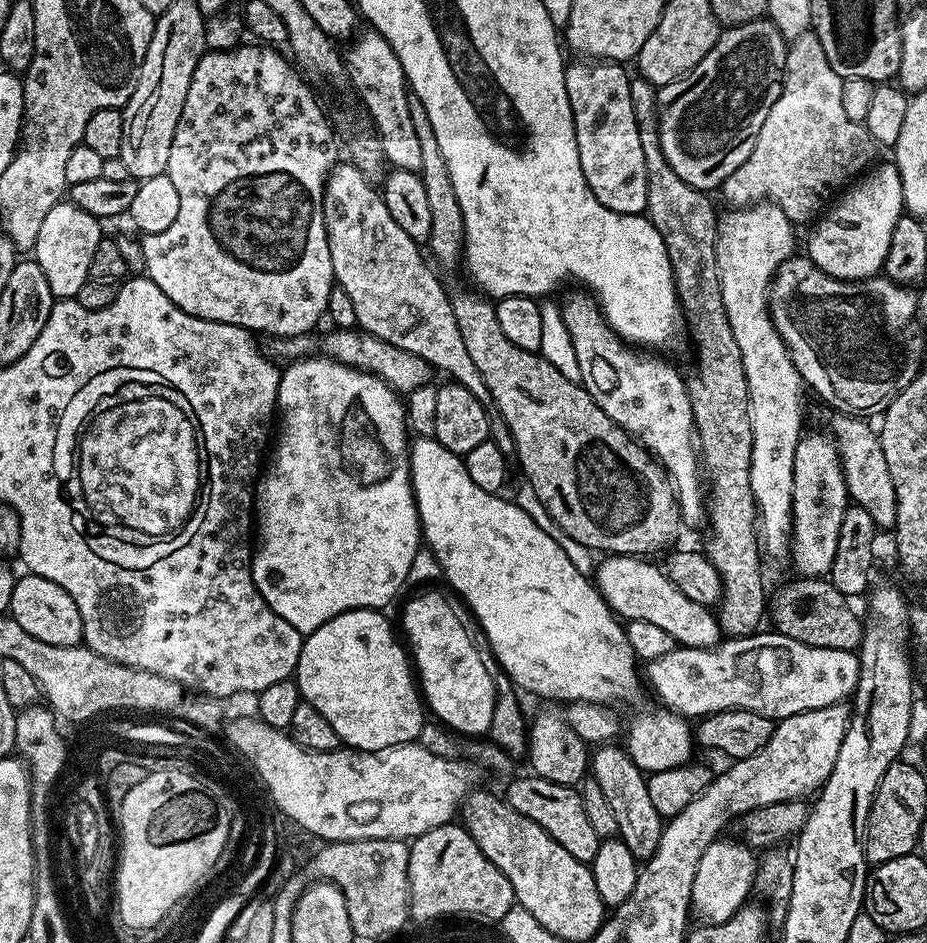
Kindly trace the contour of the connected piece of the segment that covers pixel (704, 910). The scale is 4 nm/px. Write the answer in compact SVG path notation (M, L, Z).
M715 840L706 854L702 854L702 862L698 862L698 874L694 874L691 911L695 915L697 912L705 924L726 922L739 908L749 903L751 896L748 895L753 895L754 892L757 853L749 845L733 840Z

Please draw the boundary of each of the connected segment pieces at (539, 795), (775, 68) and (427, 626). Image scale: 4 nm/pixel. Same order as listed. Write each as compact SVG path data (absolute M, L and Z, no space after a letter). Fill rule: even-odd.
M535 774L527 775L517 775L508 784L513 783L506 791L508 804L514 806L518 814L526 814L526 818L538 822L538 826L542 826L542 830L546 830L546 834L550 834L550 838L554 838L558 846L566 846L566 850L570 850L574 858L591 862L598 852L602 837L594 834L594 826L590 826L590 818L586 818L580 792L567 784L555 784Z
M765 18L754 22L746 22L746 26L721 31L719 38L716 40L716 45L710 50L710 54L706 54L706 58L702 58L702 62L698 62L698 66L694 66L694 70L690 70L685 76L674 82L663 85L657 91L658 130L660 131L662 152L666 154L666 162L670 162L674 174L678 174L678 178L682 178L682 182L701 190L719 189L724 180L730 178L730 174L734 174L734 170L738 170L738 166L742 166L742 162L746 162L746 158L750 158L750 150L754 150L754 142L762 130L762 122L766 122L766 114L770 114L770 106L774 106L774 102L778 102L778 94L784 85L784 59L787 56L788 44L784 35L778 30L778 26L774 26L771 20Z
M424 590L404 608L407 647L418 673L423 699L439 723L461 737L483 737L489 731L494 713L495 684L486 668L485 655L471 640L466 626L454 614L453 601L436 592Z

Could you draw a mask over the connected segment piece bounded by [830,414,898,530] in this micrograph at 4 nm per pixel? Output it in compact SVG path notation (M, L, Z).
M856 414L833 415L830 431L840 451L840 465L846 478L848 494L853 505L874 518L877 529L895 529L898 518L898 498L894 494L894 478L886 470L886 454L882 454L882 442L877 429L867 424L867 419Z

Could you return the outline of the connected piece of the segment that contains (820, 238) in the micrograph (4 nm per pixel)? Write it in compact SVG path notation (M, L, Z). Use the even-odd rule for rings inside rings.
M895 163L879 164L869 167L839 197L841 200L837 199L815 221L816 229L808 240L808 259L839 280L868 280L883 269L890 250L890 237L894 235L894 222L898 222L905 211L902 178Z

